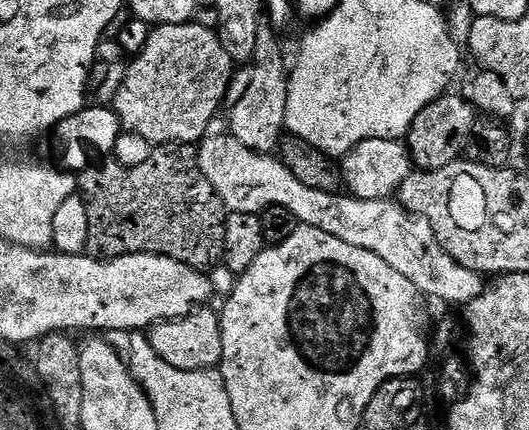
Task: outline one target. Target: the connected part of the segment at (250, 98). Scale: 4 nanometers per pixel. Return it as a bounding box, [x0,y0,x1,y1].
[229,24,288,155]

